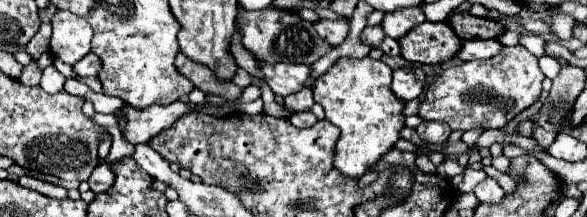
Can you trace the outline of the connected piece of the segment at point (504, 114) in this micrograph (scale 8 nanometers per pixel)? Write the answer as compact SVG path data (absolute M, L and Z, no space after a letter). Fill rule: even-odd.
M522 45L502 47L502 51L490 59L444 65L428 85L418 115L422 121L444 121L452 131L470 131L476 127L502 129L518 113L538 101L542 81L544 73L538 67L538 59L528 49Z

